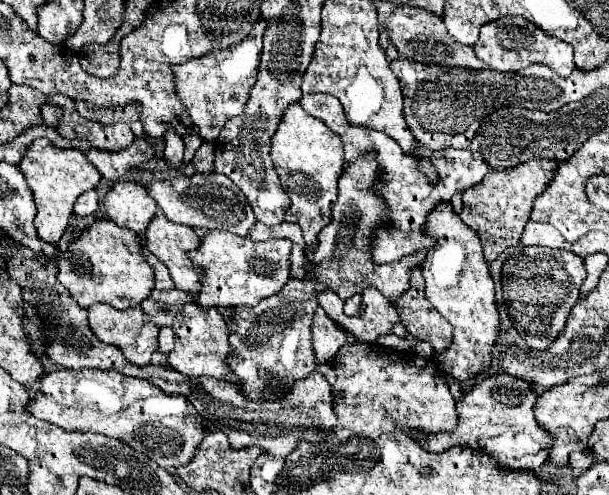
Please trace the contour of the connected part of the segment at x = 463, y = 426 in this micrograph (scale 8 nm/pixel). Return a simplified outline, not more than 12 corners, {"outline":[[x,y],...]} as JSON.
{"outline":[[505,372],[455,400],[451,432],[407,430],[427,452],[469,446],[539,470],[551,436],[537,392]]}

